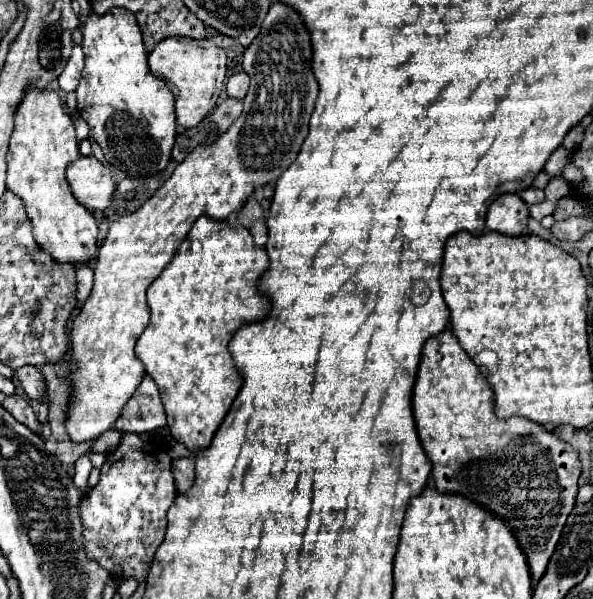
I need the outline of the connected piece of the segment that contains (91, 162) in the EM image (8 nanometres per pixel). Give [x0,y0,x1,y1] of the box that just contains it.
[66,155,116,211]

